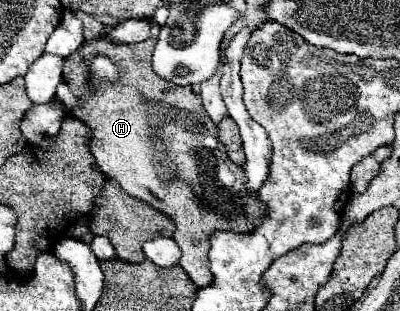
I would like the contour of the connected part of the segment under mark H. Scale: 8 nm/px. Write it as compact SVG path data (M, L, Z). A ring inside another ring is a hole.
M150 20L150 26L152 28L148 40L140 44L112 44L104 38L86 40L72 56L64 58L64 82L76 92L76 96L80 96L80 106L72 108L72 114L90 128L88 146L104 176L116 180L130 196L148 202L150 206L174 220L174 238L182 250L180 266L196 286L208 286L212 280L206 258L210 246L208 234L212 234L214 230L232 230L242 234L252 232L254 226L260 222L264 204L260 204L256 192L252 194L244 188L244 170L226 156L224 144L220 144L218 134L214 132L214 122L204 112L200 96L194 94L190 86L176 86L154 74L150 58L156 46L160 26L156 20ZM98 54L112 58L114 64L120 68L118 82L104 86L90 84L88 62Z

